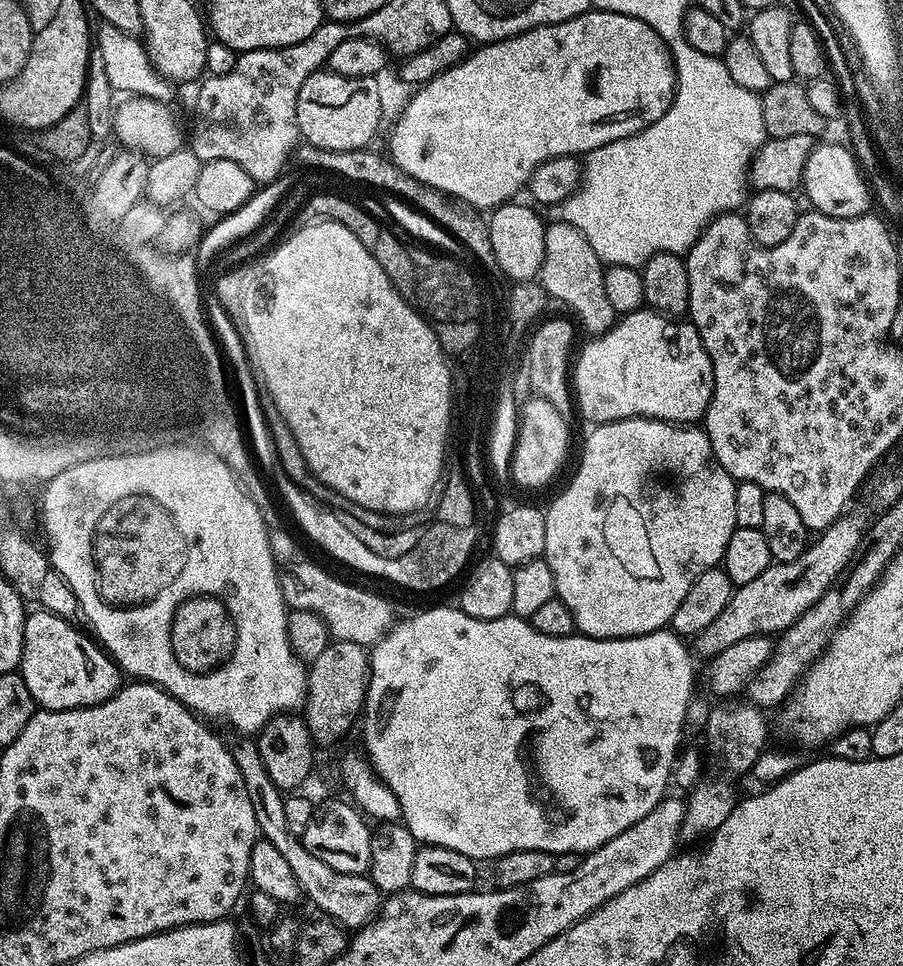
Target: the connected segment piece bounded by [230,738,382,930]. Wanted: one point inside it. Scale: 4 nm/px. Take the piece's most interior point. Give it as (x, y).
(351, 900)

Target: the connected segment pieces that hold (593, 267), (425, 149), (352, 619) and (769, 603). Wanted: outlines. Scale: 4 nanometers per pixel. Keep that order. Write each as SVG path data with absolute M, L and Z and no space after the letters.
M557 219L556 224L549 223L545 227L546 254L542 262L538 282L549 297L561 300L570 311L576 312L575 319L584 323L588 334L607 332L618 319L614 306L606 298L606 284L604 282L604 261L594 254L594 246L586 242L586 234L565 220Z
M589 10L566 22L531 28L530 31L512 36L508 40L495 40L493 44L480 44L477 49L477 52L476 49L469 51L464 59L450 66L442 74L438 74L430 82L421 84L411 93L412 97L405 102L400 117L393 122L392 129L388 132L386 152L403 172L410 174L410 178L426 186L434 186L466 202L472 208L481 210L497 208L498 205L509 203L513 198L519 197L516 195L522 192L528 179L534 174L534 170L550 158L559 156L580 158L610 142L618 142L622 138L638 134L646 126L658 122L662 114L666 114L676 93L676 67L672 65L672 55L668 53L668 47L664 45L662 38L654 34L654 30L646 26L646 22L617 12Z
M300 564L289 572L281 571L280 585L289 609L310 610L318 614L327 622L329 633L342 642L374 646L394 623L391 606L378 593L367 592L356 584L347 584L316 564Z
M845 514L839 516L834 523L823 532L819 533L809 543L808 549L794 562L785 564L773 563L754 582L746 582L739 585L733 591L730 602L726 602L726 610L706 626L694 638L694 652L697 657L705 656L711 658L722 654L726 646L734 646L734 642L742 642L742 638L751 636L767 636L769 634L779 634L788 629L822 594L828 587L837 580L844 569L848 567L856 551L860 549L860 542L864 539L866 531L866 520L860 516Z

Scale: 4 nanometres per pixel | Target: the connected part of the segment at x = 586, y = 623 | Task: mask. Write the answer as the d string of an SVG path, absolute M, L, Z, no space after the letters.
M615 420L609 424L597 424L591 429L588 441L584 444L584 453L580 456L580 465L576 473L571 473L565 486L565 494L558 502L547 505L544 512L546 522L546 546L543 559L550 566L550 574L554 574L556 587L555 599L560 600L570 610L577 629L583 635L593 636L599 640L620 640L623 636L651 636L667 629L674 618L674 610L686 598L690 586L694 586L694 578L708 568L717 567L726 554L726 542L730 542L730 534L736 529L734 518L734 490L737 481L723 468L710 446L710 438L700 426L681 426L668 424L665 420Z

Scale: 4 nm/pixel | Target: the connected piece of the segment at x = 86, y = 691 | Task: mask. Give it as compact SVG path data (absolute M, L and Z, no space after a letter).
M32 611L24 618L24 641L18 671L40 708L70 710L94 706L106 702L106 698L122 687L122 673L116 661L91 635L83 636L75 628L75 623L52 612Z

